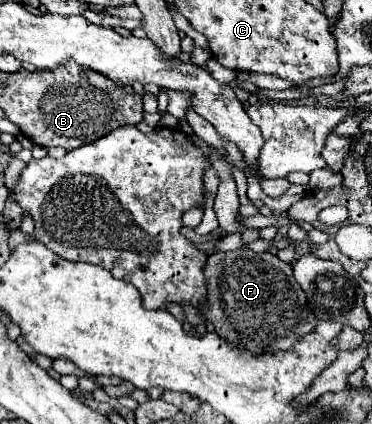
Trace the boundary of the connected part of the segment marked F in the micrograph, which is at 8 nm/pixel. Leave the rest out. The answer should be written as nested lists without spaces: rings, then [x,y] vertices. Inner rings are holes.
[[[239,248],[233,252],[215,252],[209,256],[205,266],[207,278],[207,304],[201,308],[205,318],[215,326],[215,332],[227,340],[229,344],[237,346],[239,350],[247,350],[251,354],[275,354],[293,350],[293,346],[315,330],[317,318],[309,310],[305,302],[305,292],[293,278],[291,264],[283,262],[270,252],[253,252],[249,248]]]

